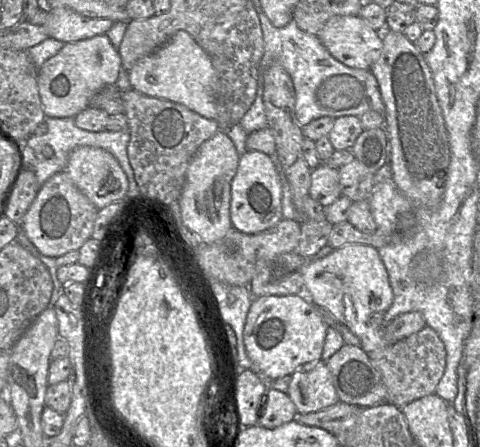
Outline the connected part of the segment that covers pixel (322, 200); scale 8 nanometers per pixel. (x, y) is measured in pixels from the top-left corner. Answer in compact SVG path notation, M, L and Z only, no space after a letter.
M320 164L311 171L309 195L323 207L334 203L342 196L338 169Z

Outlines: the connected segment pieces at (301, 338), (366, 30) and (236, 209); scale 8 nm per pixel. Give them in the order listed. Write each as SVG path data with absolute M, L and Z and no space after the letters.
M304 294L268 295L254 297L244 328L244 344L251 361L271 379L291 375L298 366L322 357L328 325L323 321L310 299Z
M359 15L333 16L316 36L335 59L353 68L370 69L383 49L382 31L373 29Z
M260 151L240 155L231 182L230 219L232 226L245 234L257 234L275 226L282 216L282 186L271 157Z

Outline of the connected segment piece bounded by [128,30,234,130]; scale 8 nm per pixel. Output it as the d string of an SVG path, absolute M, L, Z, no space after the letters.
M186 31L176 32L164 45L154 53L139 60L129 71L128 77L131 88L150 97L156 97L171 102L179 103L197 114L214 120L219 125L219 130L227 130L234 124L229 123L227 111L215 98L215 69L211 59L204 49Z

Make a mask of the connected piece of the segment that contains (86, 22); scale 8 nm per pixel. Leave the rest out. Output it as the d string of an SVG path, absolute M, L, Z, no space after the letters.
M53 8L49 9L43 28L50 38L68 43L106 34L113 24L108 18L90 17L66 8Z

